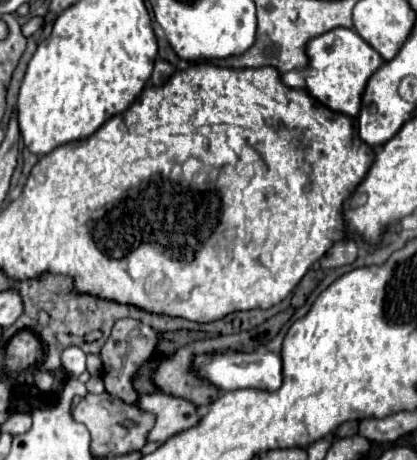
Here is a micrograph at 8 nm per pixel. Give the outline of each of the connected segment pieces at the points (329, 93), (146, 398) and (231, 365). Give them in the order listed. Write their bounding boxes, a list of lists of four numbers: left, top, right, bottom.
[[306,28,384,118],[138,392,198,442],[194,352,282,390]]

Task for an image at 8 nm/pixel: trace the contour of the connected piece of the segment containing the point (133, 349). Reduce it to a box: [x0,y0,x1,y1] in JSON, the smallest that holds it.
[102,320,158,404]

